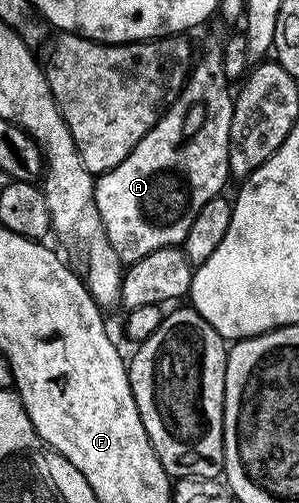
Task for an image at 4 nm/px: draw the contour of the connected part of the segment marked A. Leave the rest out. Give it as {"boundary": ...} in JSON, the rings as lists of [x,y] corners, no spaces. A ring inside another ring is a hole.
{"boundary":[[[218,41],[211,43],[202,54],[200,51],[199,57],[192,63],[189,76],[185,80],[185,86],[181,89],[179,97],[169,105],[169,109],[166,110],[161,119],[150,128],[147,136],[143,136],[143,140],[139,140],[139,144],[135,144],[135,148],[131,148],[127,160],[123,160],[114,170],[109,170],[105,174],[100,175],[93,183],[93,199],[99,208],[99,216],[103,220],[103,228],[107,232],[107,240],[122,263],[138,262],[140,258],[147,256],[152,250],[167,248],[168,246],[181,246],[185,241],[187,232],[191,232],[191,223],[195,221],[195,216],[199,216],[199,208],[203,208],[203,204],[207,204],[207,200],[218,197],[224,191],[221,189],[224,188],[225,181],[230,181],[229,137],[231,136],[234,95],[231,93],[231,90],[229,94],[228,86],[231,86],[231,79],[223,72],[223,52],[221,48],[222,43]]]}

